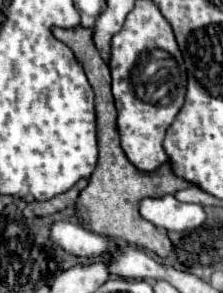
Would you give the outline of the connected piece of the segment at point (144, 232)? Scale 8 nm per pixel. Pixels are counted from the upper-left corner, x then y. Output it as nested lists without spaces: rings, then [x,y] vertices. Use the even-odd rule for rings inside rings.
[[[74,26],[74,28],[52,28],[52,34],[64,42],[66,46],[70,46],[78,58],[78,62],[82,64],[90,86],[94,90],[96,96],[96,118],[98,118],[98,148],[100,148],[100,156],[98,156],[98,166],[92,172],[88,186],[80,192],[78,200],[76,200],[76,208],[78,208],[78,218],[82,218],[82,226],[104,234],[104,236],[112,236],[112,238],[122,238],[128,244],[136,244],[142,248],[148,248],[152,252],[156,252],[160,258],[166,258],[172,250],[172,242],[168,240],[166,232],[152,226],[152,222],[140,218],[138,214],[138,202],[146,196],[166,196],[166,194],[174,194],[176,190],[182,188],[190,188],[194,184],[186,182],[184,178],[174,176],[174,170],[170,164],[160,166],[156,172],[148,174],[148,172],[140,172],[136,170],[136,166],[132,166],[132,162],[128,162],[126,154],[120,148],[120,136],[118,136],[118,128],[116,128],[116,108],[114,108],[114,98],[110,92],[110,70],[106,66],[106,62],[100,58],[100,50],[96,50],[96,44],[92,42],[92,28],[84,28],[84,26]]]

